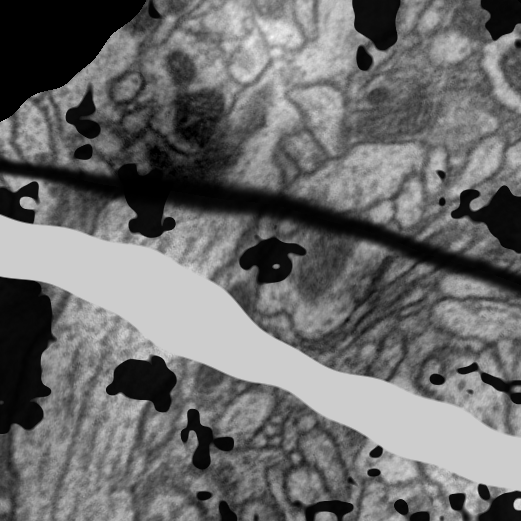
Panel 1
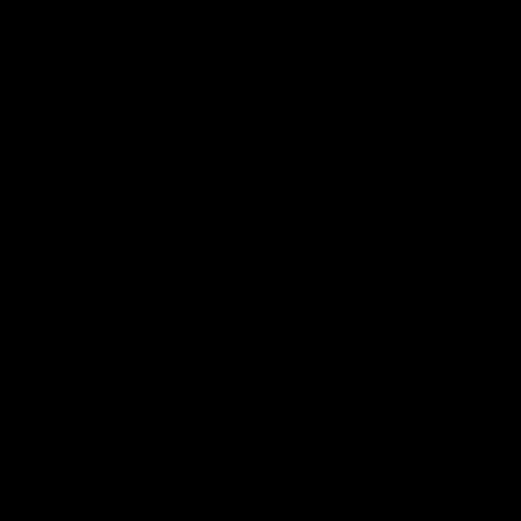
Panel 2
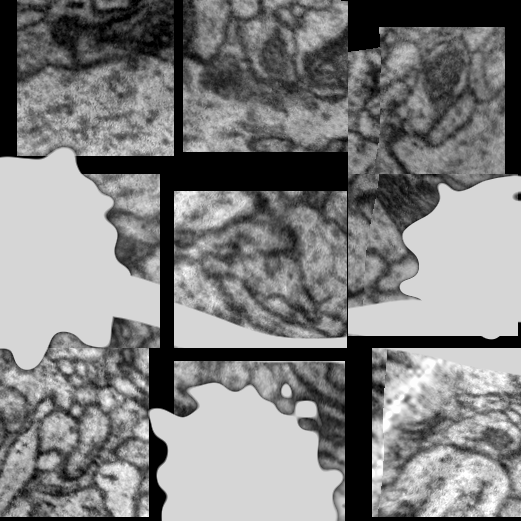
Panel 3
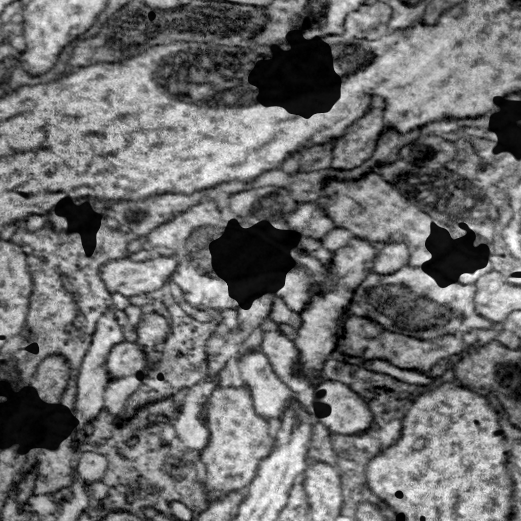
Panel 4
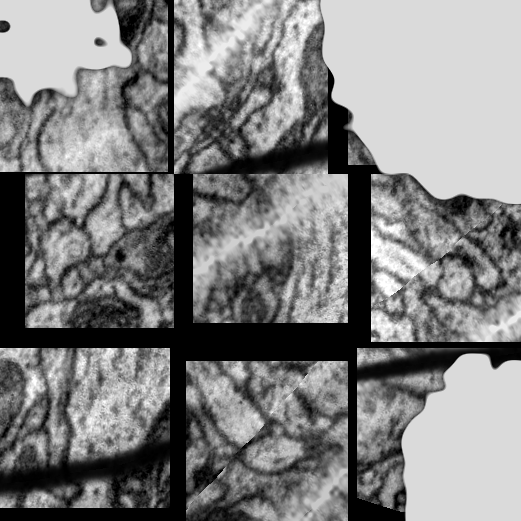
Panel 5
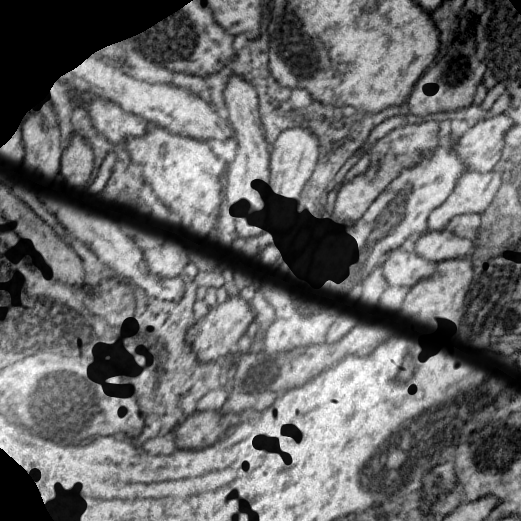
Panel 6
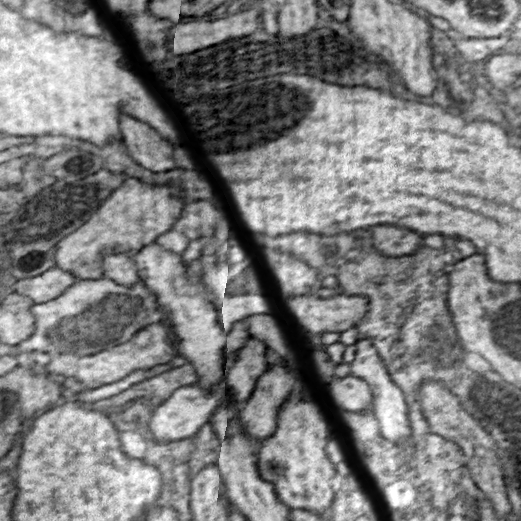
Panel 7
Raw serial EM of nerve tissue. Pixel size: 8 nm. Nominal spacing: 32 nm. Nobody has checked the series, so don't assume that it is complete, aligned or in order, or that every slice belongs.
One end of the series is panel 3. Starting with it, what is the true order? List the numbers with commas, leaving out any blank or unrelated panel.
3, 1, 6, 5, 4, 7

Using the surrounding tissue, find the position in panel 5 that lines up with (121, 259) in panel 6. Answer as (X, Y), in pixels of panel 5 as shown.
(408, 259)

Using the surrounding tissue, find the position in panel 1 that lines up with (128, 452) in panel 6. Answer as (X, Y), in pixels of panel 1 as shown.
(124, 493)

